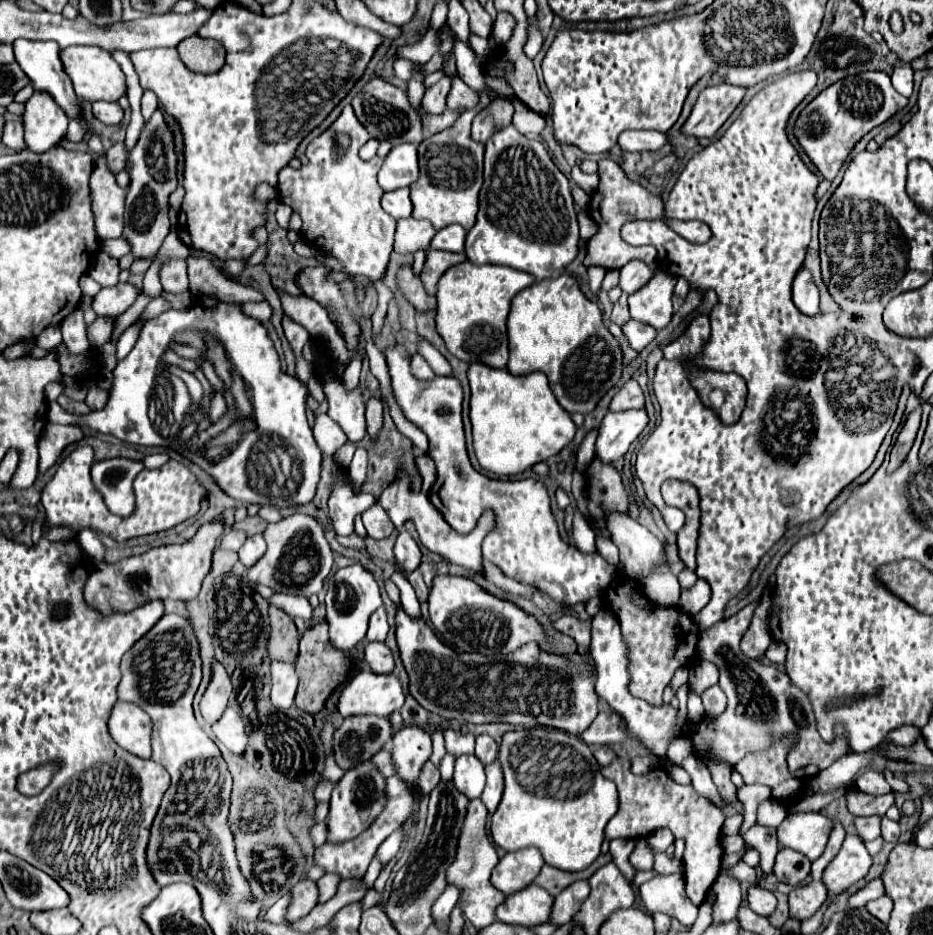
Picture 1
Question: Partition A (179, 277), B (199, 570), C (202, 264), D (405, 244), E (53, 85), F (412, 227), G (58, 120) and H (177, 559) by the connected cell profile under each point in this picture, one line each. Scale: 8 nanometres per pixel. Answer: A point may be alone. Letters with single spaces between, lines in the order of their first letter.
A
B H
C
D F
E
G

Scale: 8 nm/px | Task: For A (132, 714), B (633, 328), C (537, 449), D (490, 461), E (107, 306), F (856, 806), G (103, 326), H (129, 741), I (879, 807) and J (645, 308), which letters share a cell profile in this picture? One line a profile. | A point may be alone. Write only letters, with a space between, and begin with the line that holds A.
A H
B
C D
E
F I
G
J

